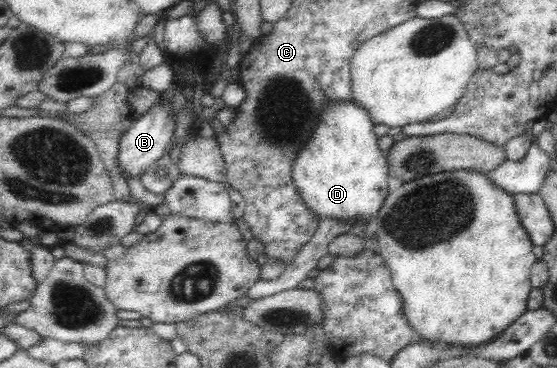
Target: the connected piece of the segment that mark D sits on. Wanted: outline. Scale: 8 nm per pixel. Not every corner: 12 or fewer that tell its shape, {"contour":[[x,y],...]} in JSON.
{"contour":[[330,102],[292,164],[319,220],[370,222],[390,192],[370,115]]}

